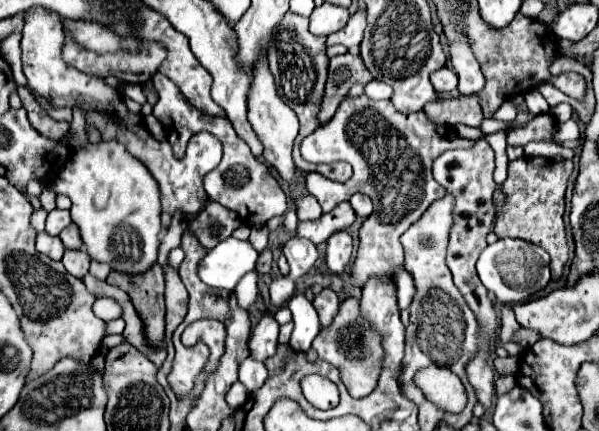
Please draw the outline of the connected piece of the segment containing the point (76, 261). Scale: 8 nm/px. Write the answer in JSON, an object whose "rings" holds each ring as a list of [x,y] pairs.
{"rings":[[[77,249],[77,251],[65,251],[61,263],[65,265],[65,269],[75,275],[75,277],[83,277],[89,271],[89,253],[85,253],[85,249]]]}

